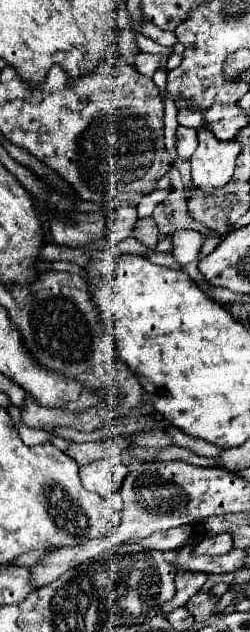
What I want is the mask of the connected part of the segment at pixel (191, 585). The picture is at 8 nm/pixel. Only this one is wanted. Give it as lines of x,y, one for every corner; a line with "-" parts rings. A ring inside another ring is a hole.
176,573
176,595
170,599
170,603
162,605
162,613
168,615
174,609
186,605
206,583
206,573

